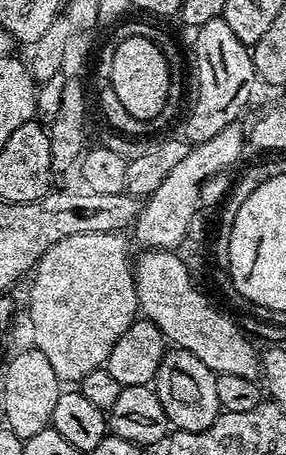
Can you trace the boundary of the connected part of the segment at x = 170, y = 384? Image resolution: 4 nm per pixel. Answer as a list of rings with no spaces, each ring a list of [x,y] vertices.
[[[172,348],[165,353],[160,367],[156,370],[154,389],[158,400],[162,400],[162,408],[166,408],[169,423],[176,430],[186,432],[202,432],[214,424],[214,420],[222,413],[218,404],[218,391],[215,390],[216,373],[198,356],[179,348]]]

